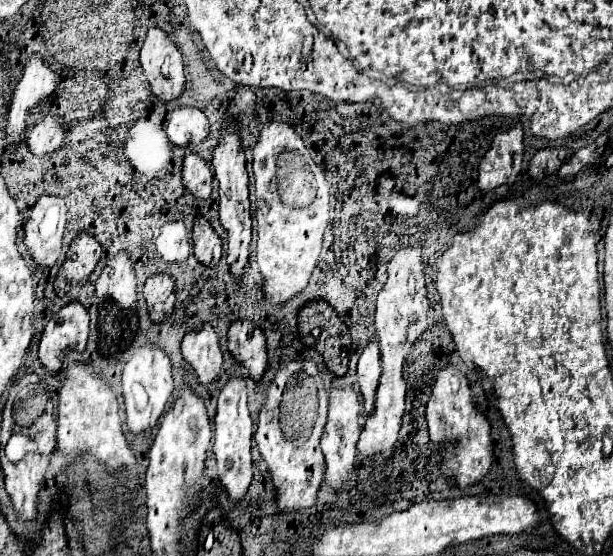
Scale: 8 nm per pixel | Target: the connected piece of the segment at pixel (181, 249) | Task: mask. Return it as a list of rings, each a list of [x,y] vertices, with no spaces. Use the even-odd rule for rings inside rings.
[[[165,221],[163,223],[163,233],[161,233],[161,243],[157,243],[157,251],[167,263],[181,261],[181,267],[185,267],[185,259],[191,253],[189,247],[189,233],[187,227],[181,221]]]

